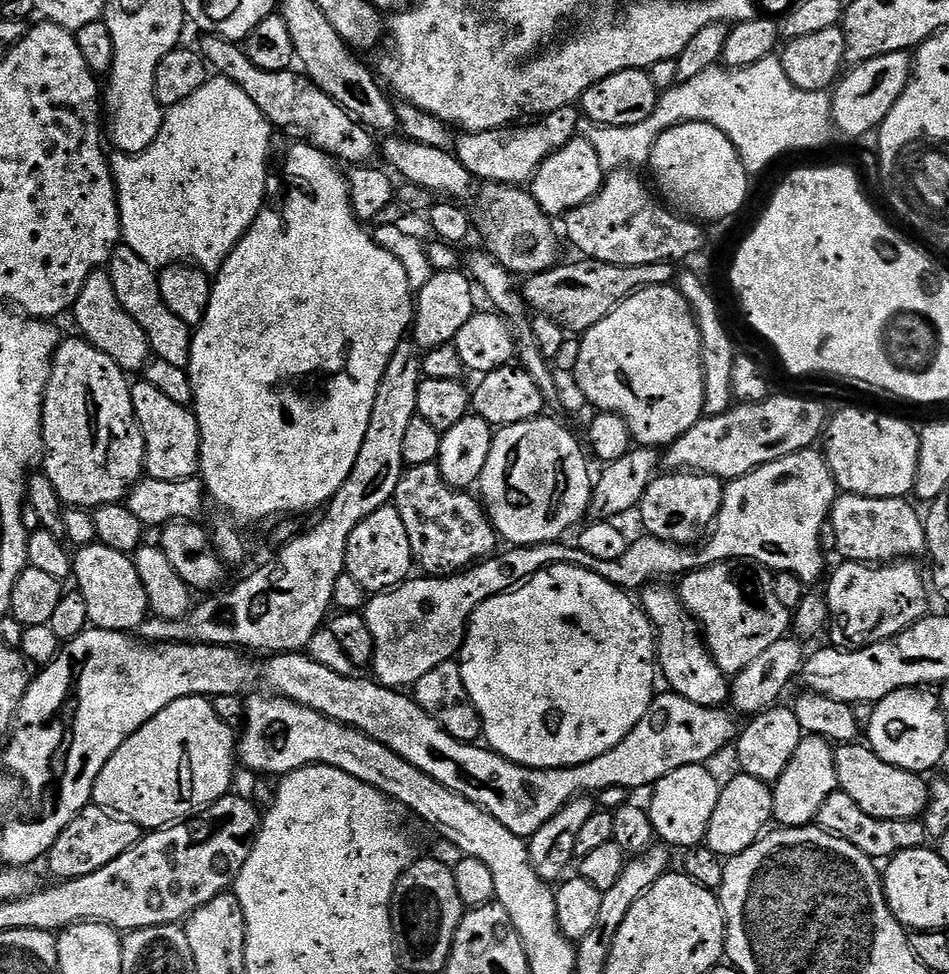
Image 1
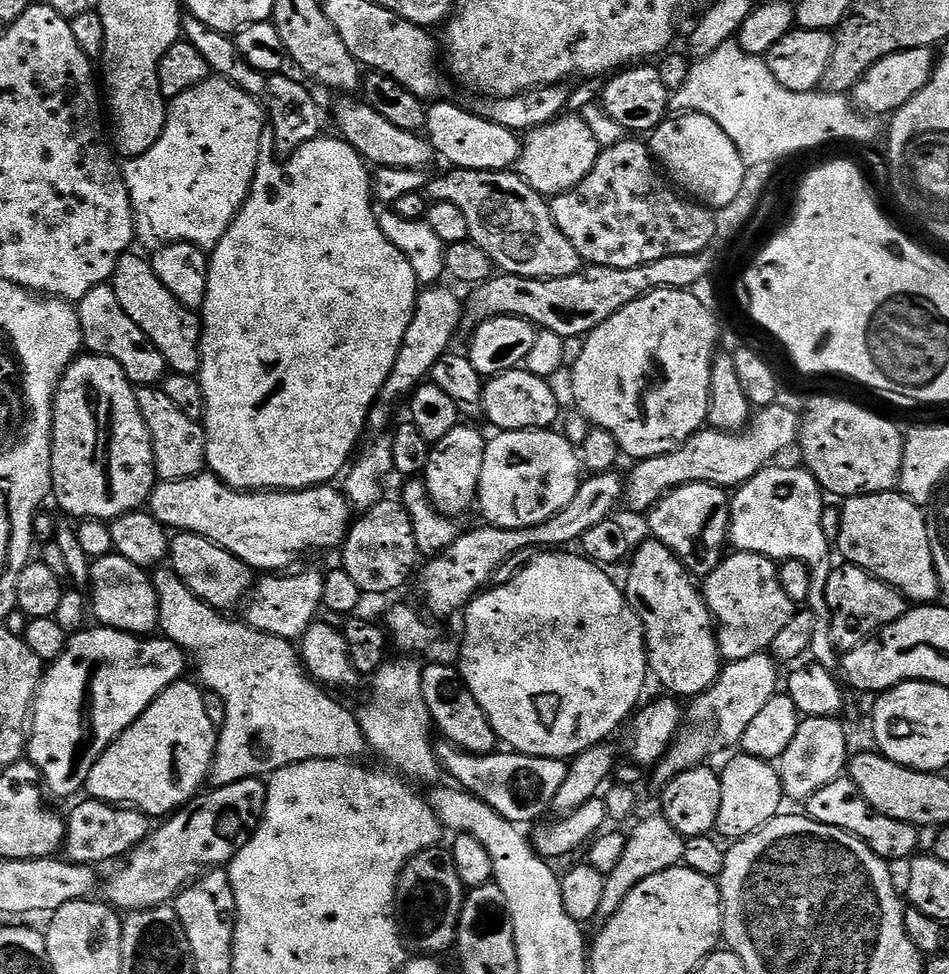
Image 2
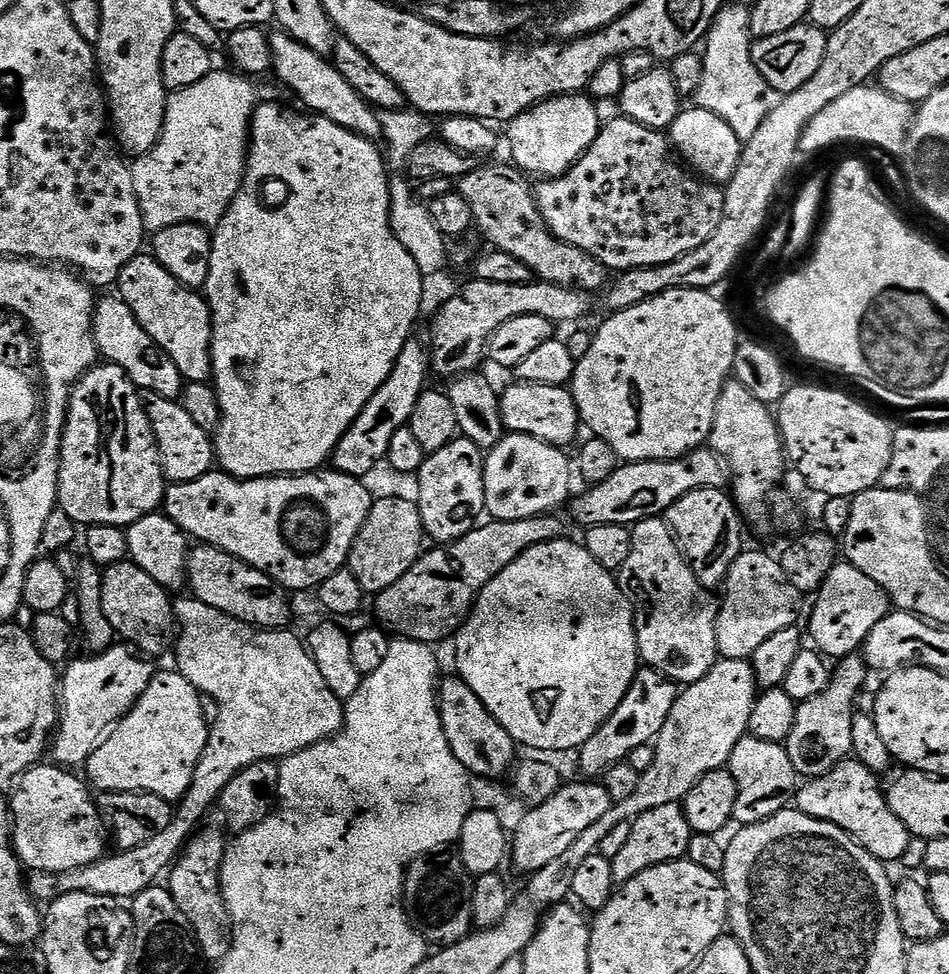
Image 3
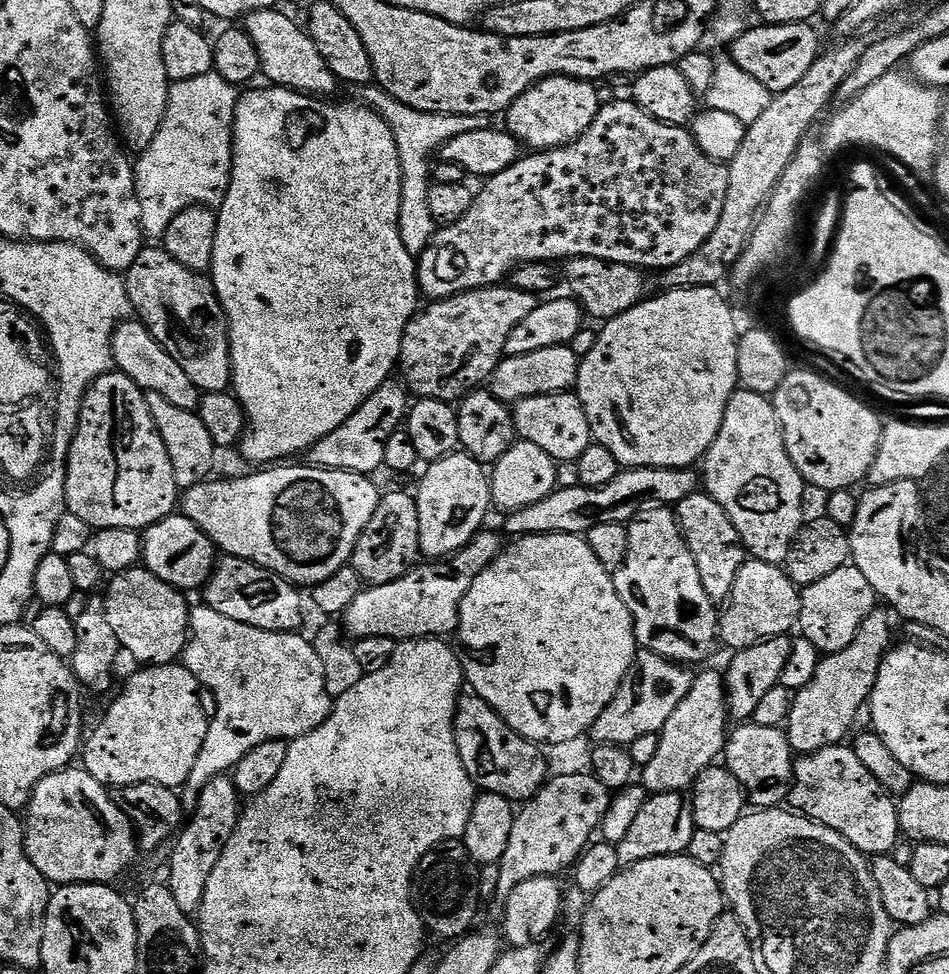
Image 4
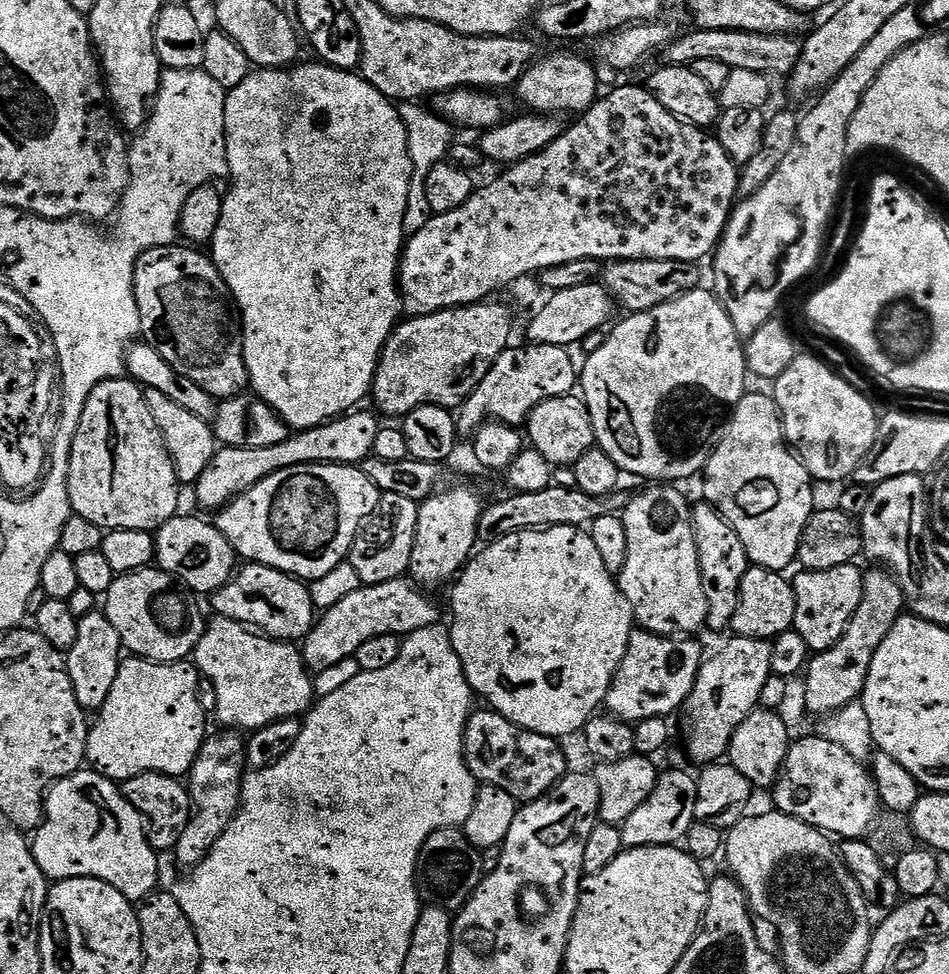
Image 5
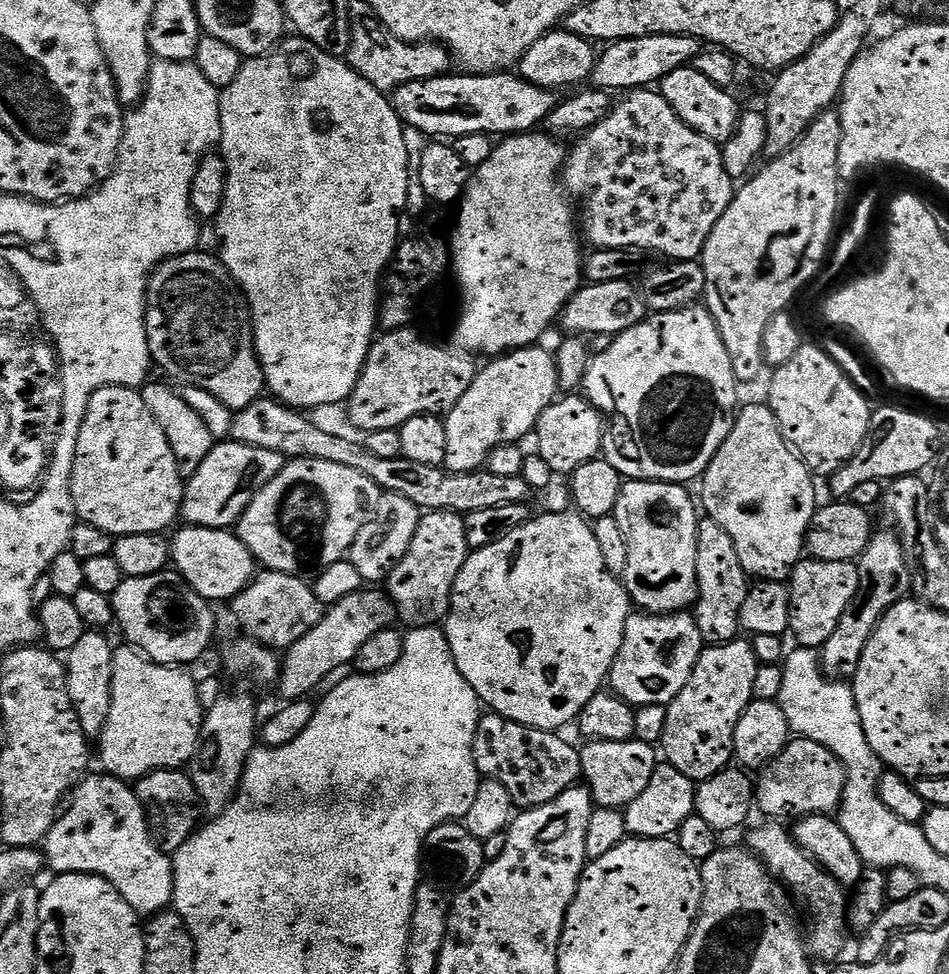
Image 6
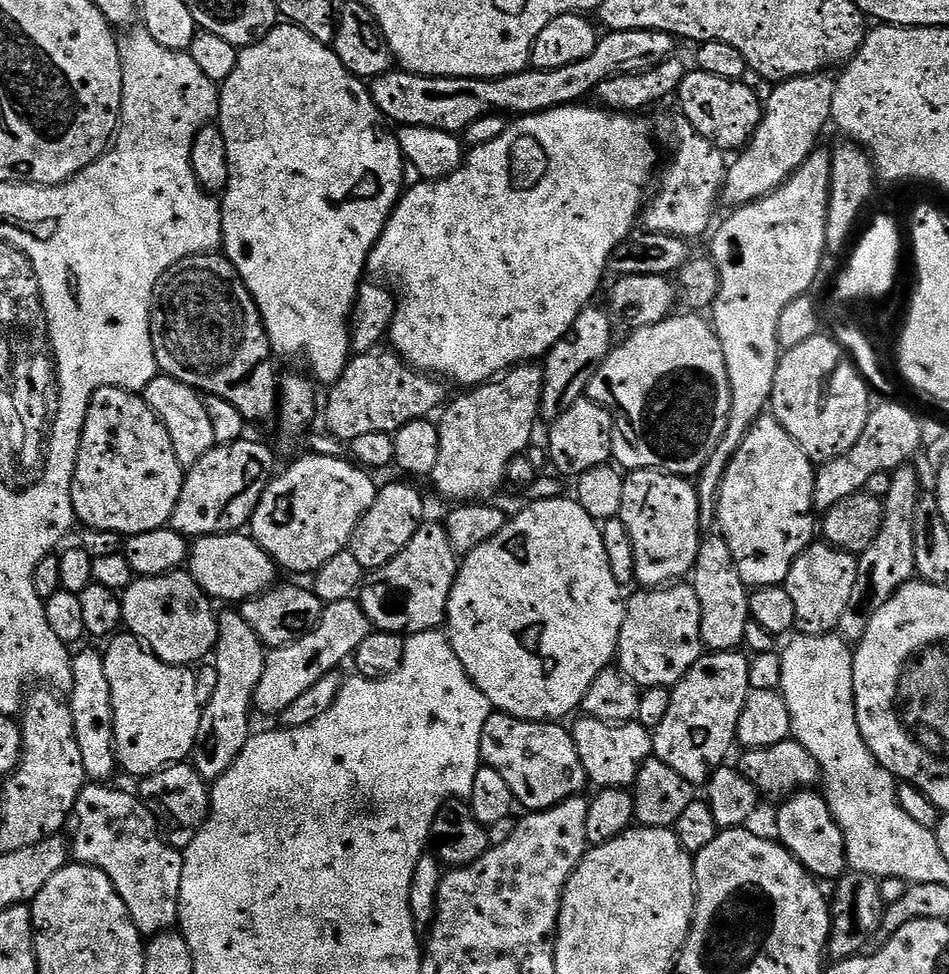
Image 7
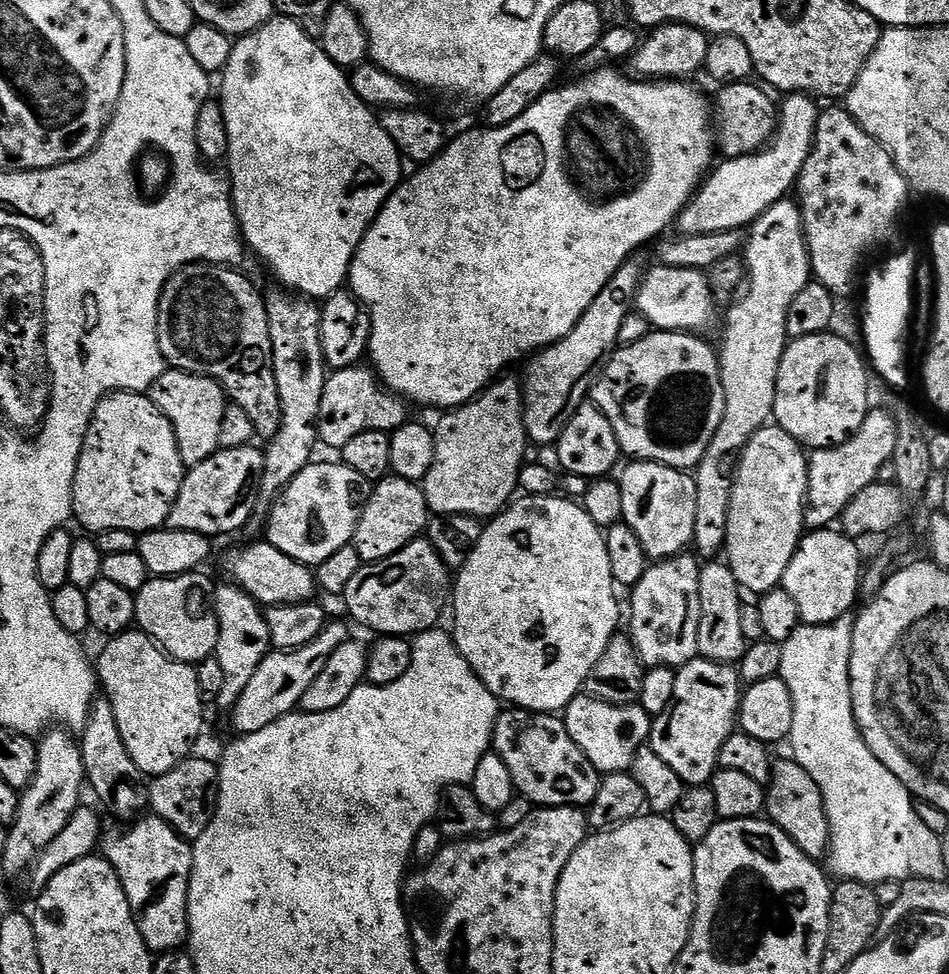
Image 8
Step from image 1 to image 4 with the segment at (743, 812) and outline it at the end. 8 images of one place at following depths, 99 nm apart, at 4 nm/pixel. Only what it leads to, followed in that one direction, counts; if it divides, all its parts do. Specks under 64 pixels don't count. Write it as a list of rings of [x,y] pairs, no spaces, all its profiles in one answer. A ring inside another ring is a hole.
[[[751,722],[741,723],[736,729],[733,727],[724,745],[722,760],[734,778],[738,778],[747,803],[753,809],[774,808],[789,799],[794,753],[783,727],[758,726]]]

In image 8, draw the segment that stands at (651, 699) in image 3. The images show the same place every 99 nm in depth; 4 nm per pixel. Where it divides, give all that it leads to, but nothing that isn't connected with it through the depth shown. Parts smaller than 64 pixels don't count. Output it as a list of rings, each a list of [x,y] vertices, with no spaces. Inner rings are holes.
[[[681,554],[670,560],[661,560],[645,568],[642,578],[631,589],[630,635],[645,669],[676,670],[689,660],[697,659],[700,621],[698,582],[701,567],[701,561],[692,554]]]

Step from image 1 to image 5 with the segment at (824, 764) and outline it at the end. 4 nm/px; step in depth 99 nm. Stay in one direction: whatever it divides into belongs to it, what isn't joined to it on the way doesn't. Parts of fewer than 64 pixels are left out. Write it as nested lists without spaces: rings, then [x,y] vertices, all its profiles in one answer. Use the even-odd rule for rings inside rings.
[[[887,570],[876,571],[880,572],[864,572],[862,602],[858,602],[858,610],[854,610],[854,618],[850,618],[846,634],[842,634],[842,638],[834,642],[830,651],[815,653],[803,673],[804,704],[819,718],[827,718],[863,697],[866,674],[870,674],[870,662],[874,662],[874,653],[878,646],[882,646],[886,634],[890,634],[894,622],[905,615],[904,595],[896,584],[896,579]]]

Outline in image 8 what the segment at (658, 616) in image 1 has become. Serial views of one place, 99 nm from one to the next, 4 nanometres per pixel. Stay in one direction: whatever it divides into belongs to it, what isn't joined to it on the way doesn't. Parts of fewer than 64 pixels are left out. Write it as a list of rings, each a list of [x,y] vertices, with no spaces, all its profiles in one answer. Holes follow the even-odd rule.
[[[653,460],[626,464],[623,465],[624,473],[618,476],[623,523],[638,534],[638,542],[642,542],[642,550],[649,561],[670,560],[681,555],[694,538],[694,514],[698,514],[695,475],[665,464],[656,464]]]

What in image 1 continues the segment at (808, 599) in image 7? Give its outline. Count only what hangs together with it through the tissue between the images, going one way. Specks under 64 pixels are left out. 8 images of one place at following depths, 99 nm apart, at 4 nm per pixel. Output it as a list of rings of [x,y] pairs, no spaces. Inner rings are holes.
[[[840,562],[827,577],[828,618],[831,643],[855,650],[879,640],[889,640],[929,615],[928,588],[916,562],[889,562],[882,565]]]

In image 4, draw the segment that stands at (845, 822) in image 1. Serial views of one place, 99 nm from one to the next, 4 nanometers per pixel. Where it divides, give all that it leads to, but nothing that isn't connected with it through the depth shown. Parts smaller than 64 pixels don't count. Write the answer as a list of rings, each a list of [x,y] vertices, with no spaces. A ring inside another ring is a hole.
[[[843,743],[831,744],[829,748],[811,752],[808,756],[800,756],[793,763],[791,807],[801,816],[806,816],[817,824],[842,834],[842,838],[846,838],[846,842],[850,842],[857,850],[863,852],[865,857],[887,856],[893,851],[892,847],[895,846],[896,839],[901,839],[902,836],[897,801],[883,788],[878,779],[862,766],[861,759],[856,755],[854,748],[844,747]]]

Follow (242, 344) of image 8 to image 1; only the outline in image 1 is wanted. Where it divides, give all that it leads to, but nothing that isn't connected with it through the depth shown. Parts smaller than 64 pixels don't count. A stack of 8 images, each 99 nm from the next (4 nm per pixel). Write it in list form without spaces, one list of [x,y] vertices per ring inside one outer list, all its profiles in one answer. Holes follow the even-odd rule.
[[[124,242],[117,244],[106,265],[110,282],[114,282],[114,294],[118,294],[122,310],[126,310],[126,314],[130,314],[130,318],[134,318],[138,326],[142,326],[151,355],[162,362],[171,362],[173,366],[187,368],[190,362],[193,329],[184,324],[182,318],[178,318],[170,310],[170,306],[166,306],[166,302],[162,302],[157,269],[155,267],[152,269],[134,249],[127,248],[126,244]]]

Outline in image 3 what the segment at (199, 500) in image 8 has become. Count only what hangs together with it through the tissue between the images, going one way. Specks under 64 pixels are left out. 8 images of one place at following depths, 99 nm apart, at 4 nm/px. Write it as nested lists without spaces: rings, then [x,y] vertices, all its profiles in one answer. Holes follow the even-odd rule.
[[[410,338],[406,342],[406,346],[402,346],[402,354],[398,354],[390,378],[386,378],[386,382],[382,382],[382,386],[378,386],[374,398],[370,398],[370,402],[366,402],[362,414],[358,414],[358,418],[352,423],[350,430],[346,430],[346,434],[342,434],[338,446],[332,451],[330,461],[331,467],[335,471],[357,478],[367,477],[367,472],[372,472],[379,464],[385,463],[390,450],[390,438],[394,438],[394,433],[411,421],[414,406],[420,395],[426,390],[427,384],[424,383],[427,382],[428,376],[430,377],[429,349],[426,347],[425,341],[423,344],[422,341],[416,339]]]

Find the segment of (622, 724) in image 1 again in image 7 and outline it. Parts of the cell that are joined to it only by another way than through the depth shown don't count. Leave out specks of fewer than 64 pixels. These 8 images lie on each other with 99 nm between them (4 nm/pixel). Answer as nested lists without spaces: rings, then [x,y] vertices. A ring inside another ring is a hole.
[[[561,498],[559,500],[533,500],[516,517],[509,519],[494,538],[482,542],[478,550],[463,557],[456,574],[453,589],[450,590],[446,631],[448,640],[454,646],[454,654],[458,654],[458,662],[466,670],[466,674],[478,686],[482,694],[492,703],[493,709],[504,712],[508,716],[517,716],[519,720],[542,720],[545,722],[560,722],[572,711],[579,709],[584,703],[586,690],[590,690],[590,682],[598,678],[605,668],[617,659],[624,621],[625,593],[618,582],[614,582],[614,573],[610,571],[610,558],[606,558],[606,546],[602,546],[601,525],[575,499]]]

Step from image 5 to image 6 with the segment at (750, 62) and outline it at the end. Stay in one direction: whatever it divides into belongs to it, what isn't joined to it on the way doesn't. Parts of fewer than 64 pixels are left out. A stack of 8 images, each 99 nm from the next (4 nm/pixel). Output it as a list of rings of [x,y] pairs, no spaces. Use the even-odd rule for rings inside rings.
[[[654,34],[613,40],[605,48],[608,49],[605,52],[601,51],[596,57],[590,81],[591,87],[607,90],[612,94],[624,94],[629,90],[644,90],[649,86],[659,85],[660,80],[666,78],[666,74],[689,67],[702,50],[702,44],[695,36]]]

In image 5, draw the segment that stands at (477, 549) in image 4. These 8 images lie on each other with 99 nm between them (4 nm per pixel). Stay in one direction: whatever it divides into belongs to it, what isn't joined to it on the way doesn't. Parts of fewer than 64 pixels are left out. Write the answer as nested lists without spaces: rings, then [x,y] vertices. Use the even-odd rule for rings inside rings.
[[[404,578],[363,585],[354,590],[354,594],[342,598],[338,606],[327,609],[313,624],[311,632],[302,641],[304,663],[317,674],[338,665],[343,659],[355,657],[358,646],[370,638],[382,634],[403,638],[431,624],[441,623],[440,612],[428,596],[431,595],[427,591]]]

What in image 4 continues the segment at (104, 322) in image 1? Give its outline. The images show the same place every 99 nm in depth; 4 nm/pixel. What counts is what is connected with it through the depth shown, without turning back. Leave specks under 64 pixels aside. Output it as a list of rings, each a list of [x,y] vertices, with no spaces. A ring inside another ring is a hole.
[[[125,319],[117,324],[116,333],[112,336],[113,365],[123,376],[130,378],[137,386],[144,389],[145,393],[162,394],[166,402],[171,402],[181,410],[197,411],[202,395],[200,388],[194,386],[194,382],[190,382],[186,370],[182,370],[182,366],[178,366],[178,362],[174,362],[174,358],[170,358],[170,354],[161,348],[147,326],[141,324],[139,319],[131,319]]]

